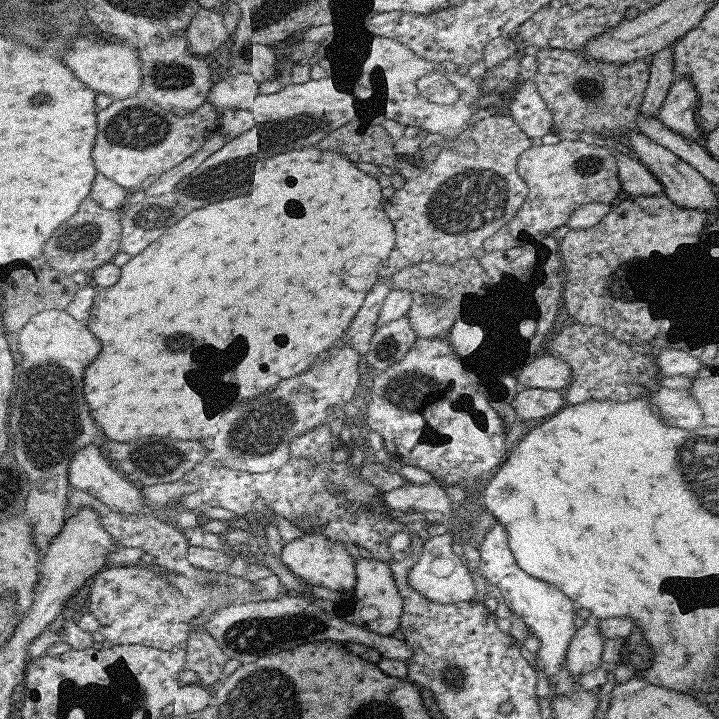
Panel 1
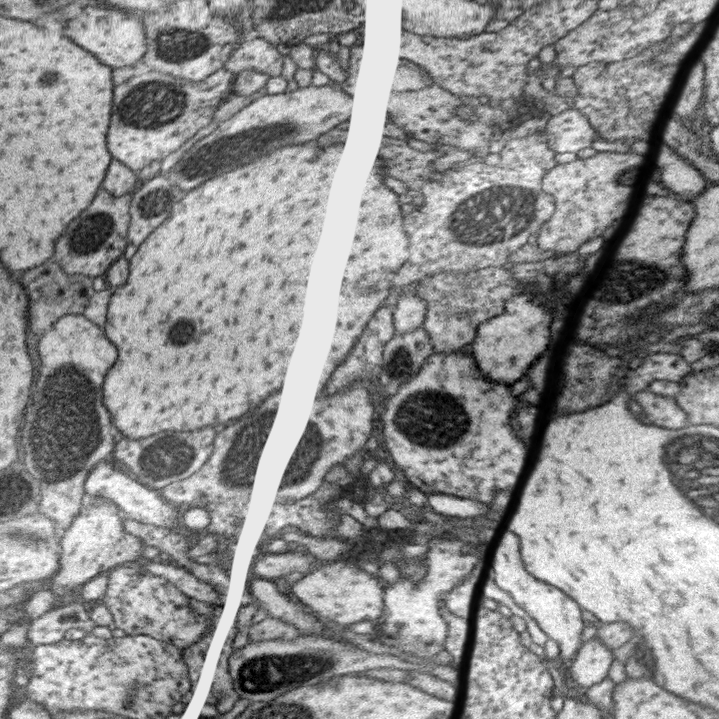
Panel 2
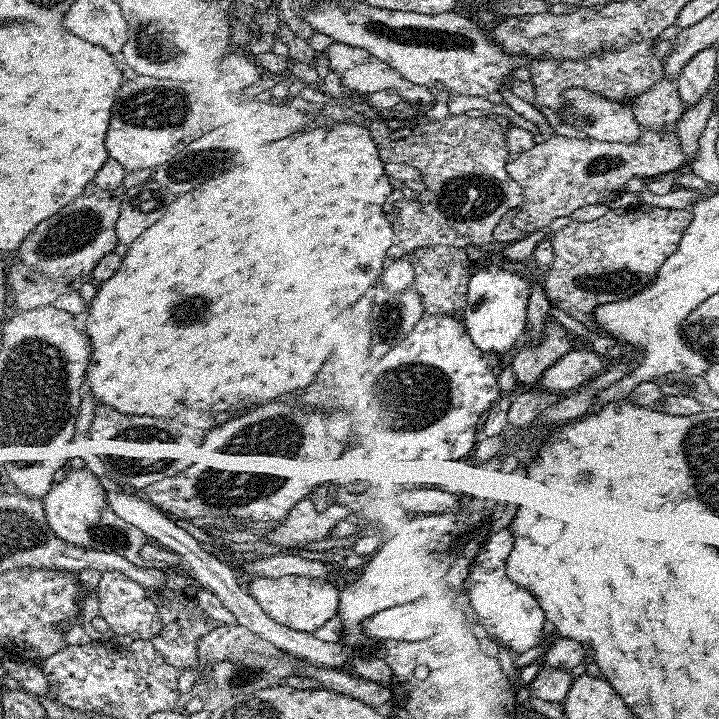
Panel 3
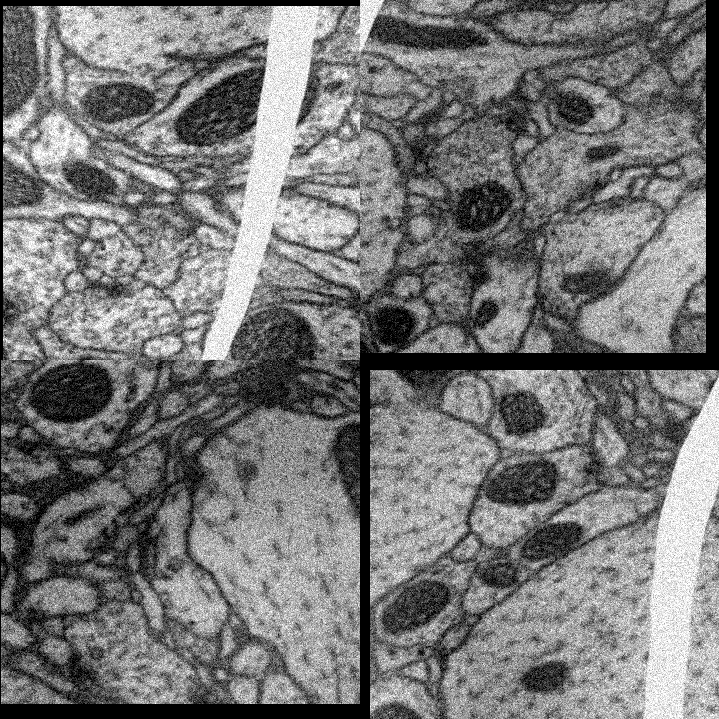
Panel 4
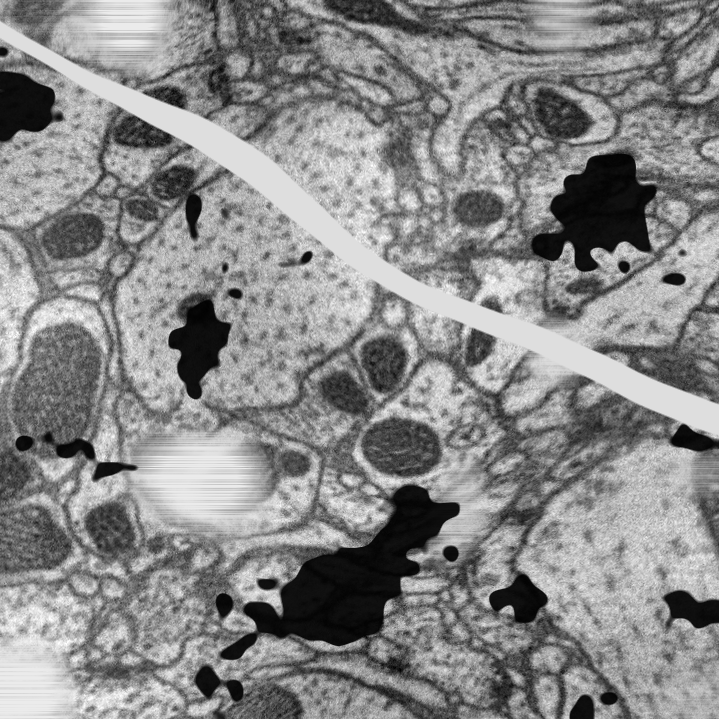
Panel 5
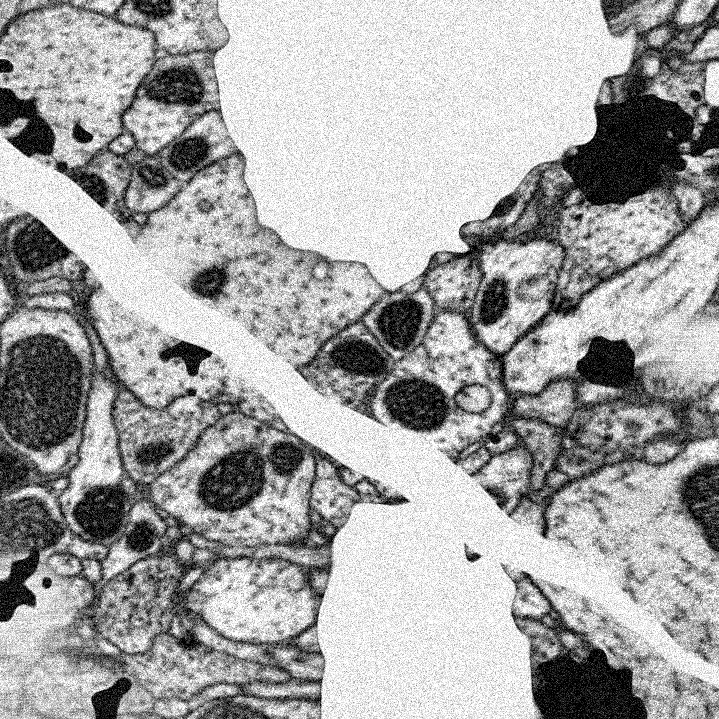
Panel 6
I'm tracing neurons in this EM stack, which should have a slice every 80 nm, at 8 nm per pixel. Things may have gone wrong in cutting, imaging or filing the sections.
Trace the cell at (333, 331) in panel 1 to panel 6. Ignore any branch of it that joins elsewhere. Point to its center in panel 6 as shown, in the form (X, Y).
(240, 279)

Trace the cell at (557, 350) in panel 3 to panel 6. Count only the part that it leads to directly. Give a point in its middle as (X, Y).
(557, 405)

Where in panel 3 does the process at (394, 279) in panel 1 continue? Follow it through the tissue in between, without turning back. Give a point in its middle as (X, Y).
(441, 273)

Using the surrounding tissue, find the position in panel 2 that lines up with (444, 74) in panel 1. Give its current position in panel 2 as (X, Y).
(476, 99)

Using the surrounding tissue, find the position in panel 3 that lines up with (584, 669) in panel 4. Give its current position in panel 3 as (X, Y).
(230, 294)

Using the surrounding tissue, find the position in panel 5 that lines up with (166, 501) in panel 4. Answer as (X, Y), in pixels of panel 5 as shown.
(493, 538)

